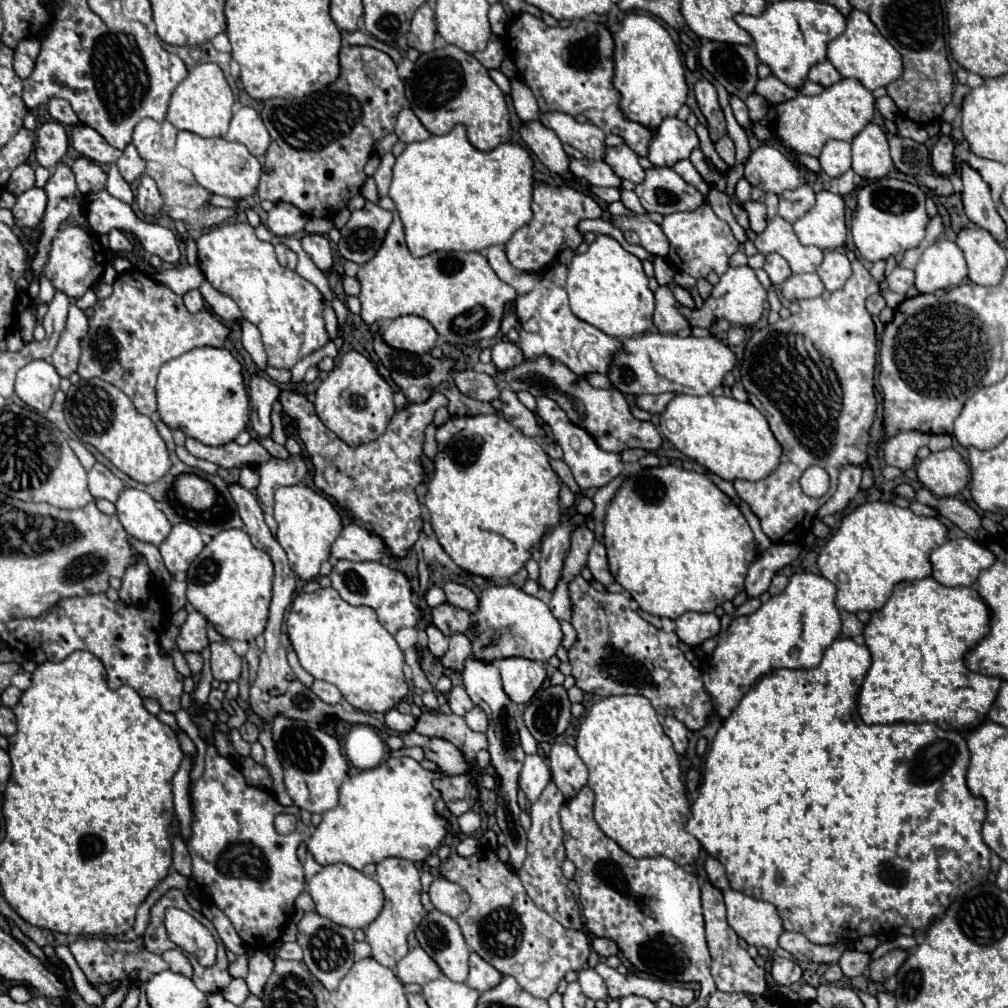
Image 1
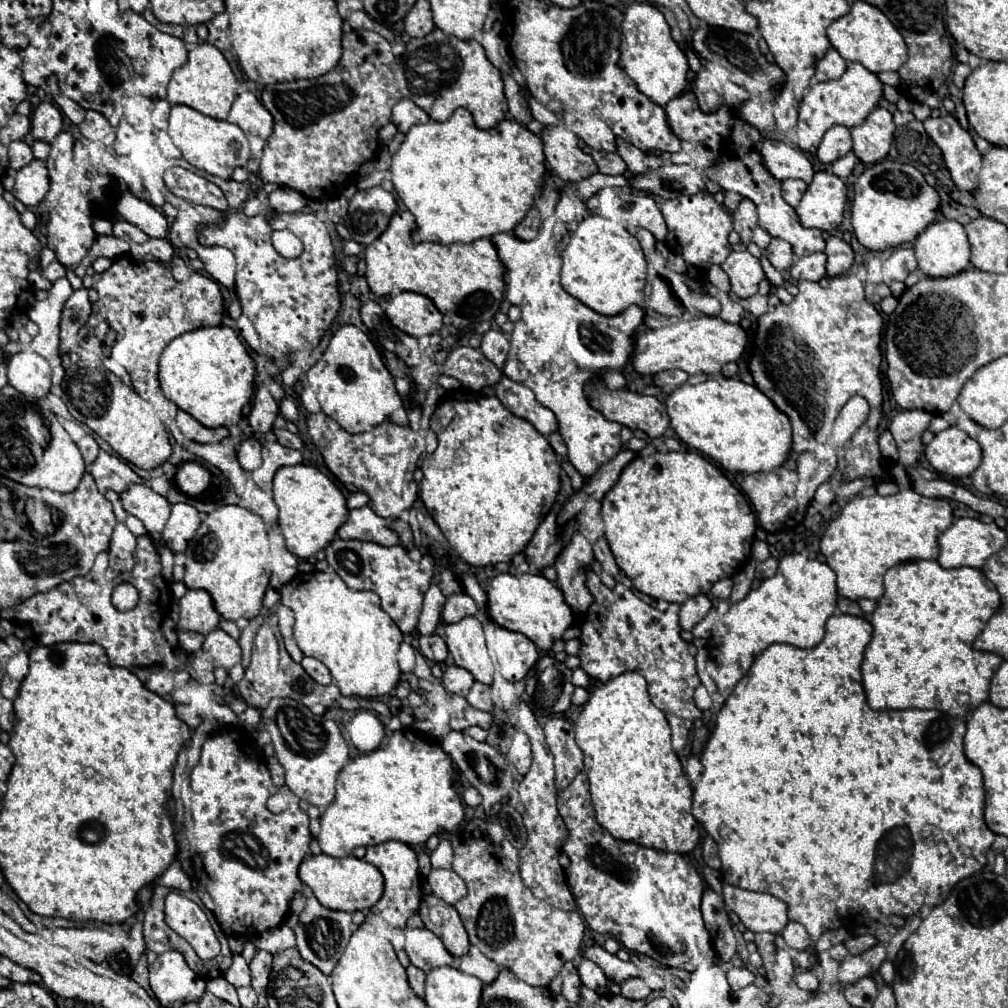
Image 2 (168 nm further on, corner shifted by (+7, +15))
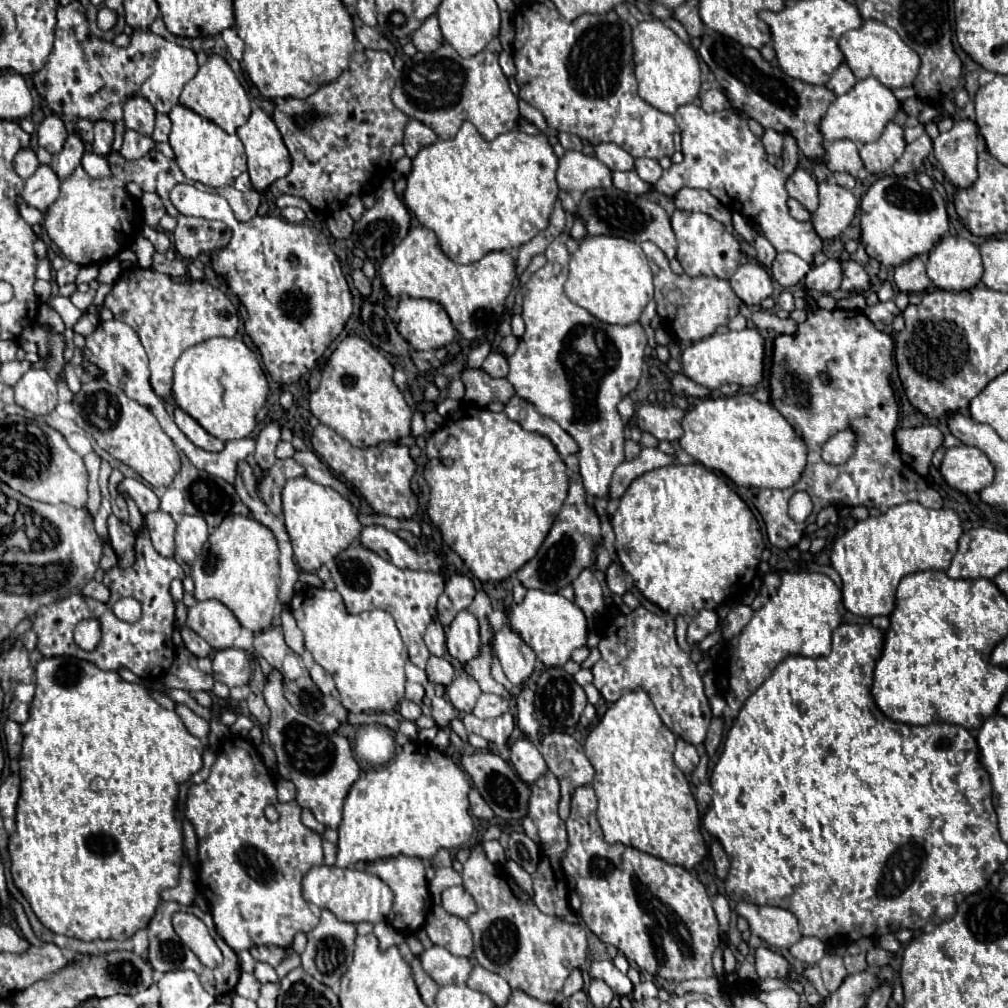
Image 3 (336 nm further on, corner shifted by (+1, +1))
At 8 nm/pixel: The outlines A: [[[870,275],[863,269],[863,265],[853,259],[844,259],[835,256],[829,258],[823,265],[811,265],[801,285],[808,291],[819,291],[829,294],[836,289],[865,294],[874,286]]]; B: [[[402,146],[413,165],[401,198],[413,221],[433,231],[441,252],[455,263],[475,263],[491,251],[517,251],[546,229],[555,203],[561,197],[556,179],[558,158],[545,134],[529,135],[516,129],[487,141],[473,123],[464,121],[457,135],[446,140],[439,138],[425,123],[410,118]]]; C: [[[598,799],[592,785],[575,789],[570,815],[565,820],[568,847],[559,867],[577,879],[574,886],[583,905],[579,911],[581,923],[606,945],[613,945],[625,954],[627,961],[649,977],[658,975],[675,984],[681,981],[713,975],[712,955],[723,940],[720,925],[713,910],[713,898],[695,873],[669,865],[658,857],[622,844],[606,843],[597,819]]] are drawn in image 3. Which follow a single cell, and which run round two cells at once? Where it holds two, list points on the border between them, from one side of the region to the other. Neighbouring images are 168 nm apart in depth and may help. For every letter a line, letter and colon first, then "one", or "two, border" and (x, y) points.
A: two, border (840, 259), (841, 273), (840, 287)
B: two, border (440, 138), (423, 146), (412, 160)
C: one

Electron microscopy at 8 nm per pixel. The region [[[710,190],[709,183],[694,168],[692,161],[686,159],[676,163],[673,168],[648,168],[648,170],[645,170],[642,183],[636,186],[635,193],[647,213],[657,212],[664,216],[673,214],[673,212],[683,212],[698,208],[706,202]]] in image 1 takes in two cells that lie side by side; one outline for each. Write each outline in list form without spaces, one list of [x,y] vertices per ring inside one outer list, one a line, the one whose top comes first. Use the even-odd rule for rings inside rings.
[[[689,159],[681,160],[681,162],[676,163],[673,166],[673,170],[682,177],[686,183],[690,184],[691,187],[696,188],[705,200],[708,199],[708,194],[710,193],[711,187],[702,175],[698,173],[698,170],[692,165],[692,161]]]
[[[668,167],[645,170],[645,177],[636,186],[635,193],[647,213],[657,212],[662,216],[694,210],[706,202],[696,188]]]

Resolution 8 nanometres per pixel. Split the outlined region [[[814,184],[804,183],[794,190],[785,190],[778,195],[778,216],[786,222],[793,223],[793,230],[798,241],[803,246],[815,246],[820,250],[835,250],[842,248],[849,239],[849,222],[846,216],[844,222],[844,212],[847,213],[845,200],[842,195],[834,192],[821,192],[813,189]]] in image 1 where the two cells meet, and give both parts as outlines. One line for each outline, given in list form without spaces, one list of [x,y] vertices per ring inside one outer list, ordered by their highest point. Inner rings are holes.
[[[804,183],[794,190],[785,190],[778,195],[778,216],[786,222],[794,223],[815,206],[816,189],[814,184]]]
[[[816,192],[815,206],[808,210],[804,216],[798,218],[793,223],[793,230],[796,233],[798,241],[803,246],[815,246],[820,250],[835,250],[842,248],[849,239],[849,222],[846,216],[846,222],[844,222],[844,212],[847,213],[845,207],[845,200],[842,195],[834,192]]]

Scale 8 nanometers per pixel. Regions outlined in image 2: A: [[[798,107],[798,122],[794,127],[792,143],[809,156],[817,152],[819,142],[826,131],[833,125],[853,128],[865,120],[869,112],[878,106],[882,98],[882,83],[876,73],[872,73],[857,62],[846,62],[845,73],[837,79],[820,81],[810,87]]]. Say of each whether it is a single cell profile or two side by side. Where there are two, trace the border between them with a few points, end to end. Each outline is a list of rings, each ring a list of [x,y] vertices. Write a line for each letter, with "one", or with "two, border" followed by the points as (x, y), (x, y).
A: one

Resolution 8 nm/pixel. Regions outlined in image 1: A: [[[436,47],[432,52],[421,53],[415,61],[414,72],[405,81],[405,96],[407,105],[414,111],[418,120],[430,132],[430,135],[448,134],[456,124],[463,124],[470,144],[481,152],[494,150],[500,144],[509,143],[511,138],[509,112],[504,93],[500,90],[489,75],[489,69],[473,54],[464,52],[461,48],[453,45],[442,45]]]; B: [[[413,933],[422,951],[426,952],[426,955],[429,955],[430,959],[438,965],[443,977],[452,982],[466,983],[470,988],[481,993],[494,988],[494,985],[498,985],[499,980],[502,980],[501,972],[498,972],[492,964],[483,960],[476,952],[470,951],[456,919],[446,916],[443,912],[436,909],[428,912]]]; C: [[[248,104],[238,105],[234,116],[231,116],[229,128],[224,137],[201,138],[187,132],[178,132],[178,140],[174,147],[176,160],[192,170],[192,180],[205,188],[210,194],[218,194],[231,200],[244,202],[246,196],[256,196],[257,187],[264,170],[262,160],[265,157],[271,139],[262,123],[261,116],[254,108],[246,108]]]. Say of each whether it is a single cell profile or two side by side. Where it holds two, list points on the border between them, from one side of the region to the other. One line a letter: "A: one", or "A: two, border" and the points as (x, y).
A: one
B: two, border (471, 951), (468, 954), (468, 973), (465, 982)
C: two, border (222, 137), (228, 141), (239, 141), (259, 159)

